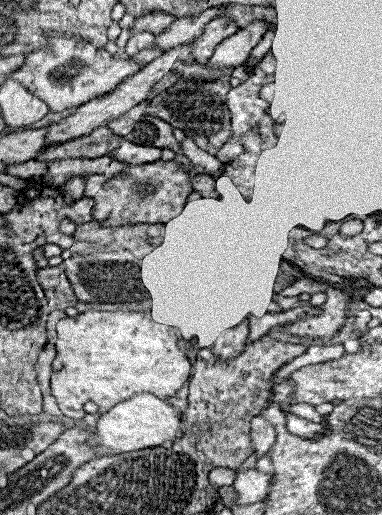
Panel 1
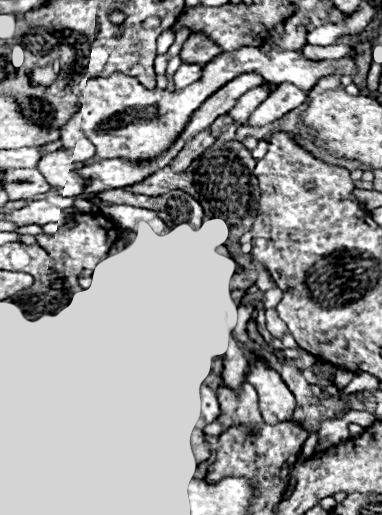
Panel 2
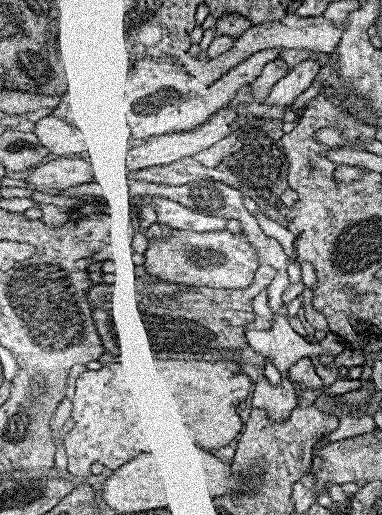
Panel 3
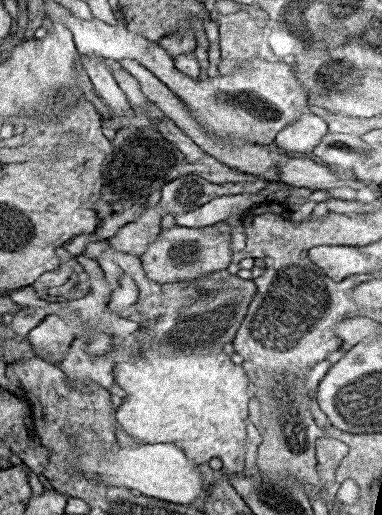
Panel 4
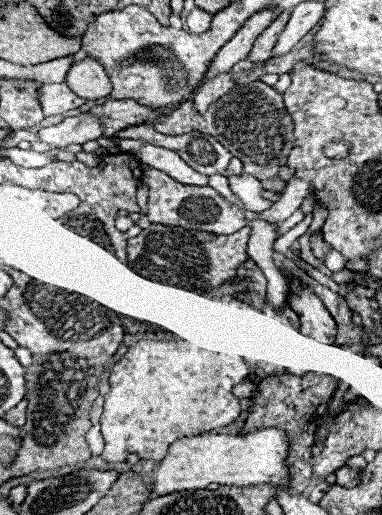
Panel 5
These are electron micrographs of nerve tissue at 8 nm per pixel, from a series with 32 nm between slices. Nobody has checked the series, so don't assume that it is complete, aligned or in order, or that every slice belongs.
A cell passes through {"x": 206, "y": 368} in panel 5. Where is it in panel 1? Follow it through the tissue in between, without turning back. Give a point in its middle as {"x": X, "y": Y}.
{"x": 108, "y": 356}

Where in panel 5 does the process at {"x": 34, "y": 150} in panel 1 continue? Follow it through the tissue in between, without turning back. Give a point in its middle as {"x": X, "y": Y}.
{"x": 80, "y": 128}

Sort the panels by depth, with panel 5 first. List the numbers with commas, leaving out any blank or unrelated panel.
5, 2, 4, 3, 1

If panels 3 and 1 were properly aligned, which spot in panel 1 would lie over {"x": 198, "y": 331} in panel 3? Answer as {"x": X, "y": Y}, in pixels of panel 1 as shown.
{"x": 137, "y": 275}

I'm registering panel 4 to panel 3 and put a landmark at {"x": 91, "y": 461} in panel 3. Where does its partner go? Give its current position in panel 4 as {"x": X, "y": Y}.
{"x": 222, "y": 457}

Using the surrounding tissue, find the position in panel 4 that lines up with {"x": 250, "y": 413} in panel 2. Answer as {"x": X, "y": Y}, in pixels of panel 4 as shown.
{"x": 77, "y": 362}

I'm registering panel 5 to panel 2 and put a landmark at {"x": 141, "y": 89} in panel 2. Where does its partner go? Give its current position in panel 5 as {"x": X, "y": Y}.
{"x": 157, "y": 28}

